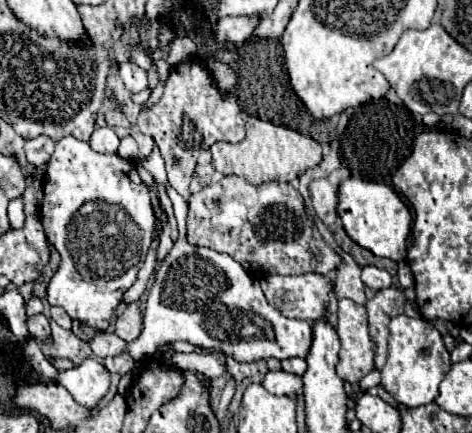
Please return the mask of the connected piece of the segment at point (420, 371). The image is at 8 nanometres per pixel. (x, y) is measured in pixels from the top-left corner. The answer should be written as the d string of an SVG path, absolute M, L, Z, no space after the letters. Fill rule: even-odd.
M399 314L389 324L389 354L381 370L381 384L401 404L409 408L433 402L439 396L439 382L451 368L449 352L439 330L425 318L409 318Z

